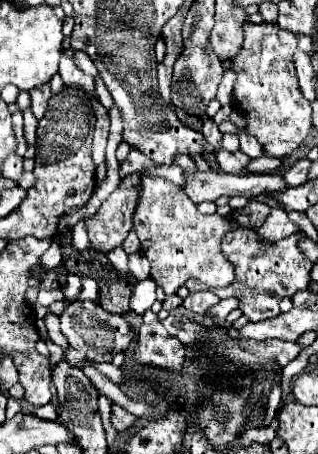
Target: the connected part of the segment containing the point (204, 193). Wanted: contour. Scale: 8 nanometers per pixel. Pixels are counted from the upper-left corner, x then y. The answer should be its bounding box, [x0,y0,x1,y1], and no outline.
[181,171,287,203]

